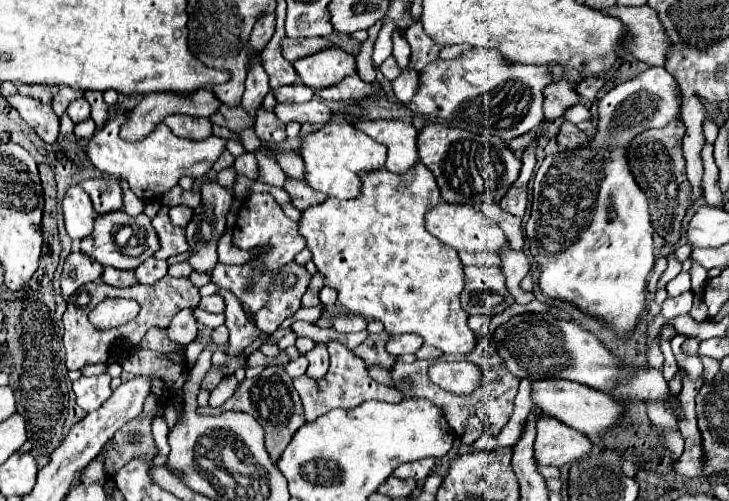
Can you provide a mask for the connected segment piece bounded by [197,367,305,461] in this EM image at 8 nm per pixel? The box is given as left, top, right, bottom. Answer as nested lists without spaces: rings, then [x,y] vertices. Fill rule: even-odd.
[[[267,367],[259,377],[253,379],[245,379],[243,383],[237,385],[233,397],[229,397],[221,407],[197,407],[199,415],[213,415],[217,411],[225,411],[225,409],[235,409],[235,411],[245,411],[251,413],[265,429],[265,447],[269,451],[269,457],[273,461],[279,459],[283,447],[289,443],[289,439],[293,437],[293,433],[305,423],[303,417],[303,403],[293,387],[293,379],[287,375],[287,371],[283,367]]]

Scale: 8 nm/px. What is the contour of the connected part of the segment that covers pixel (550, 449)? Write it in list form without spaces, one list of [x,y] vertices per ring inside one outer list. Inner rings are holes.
[[[549,415],[539,417],[535,439],[535,459],[539,465],[571,465],[587,455],[591,447],[593,443],[583,433]]]

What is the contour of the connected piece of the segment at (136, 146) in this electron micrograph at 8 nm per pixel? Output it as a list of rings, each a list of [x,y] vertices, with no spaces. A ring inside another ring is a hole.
[[[119,115],[117,119],[109,119],[103,125],[103,129],[91,137],[87,145],[87,155],[99,171],[109,173],[113,177],[125,177],[129,181],[131,191],[145,201],[163,197],[185,175],[189,175],[191,179],[207,177],[213,163],[227,149],[227,141],[215,135],[205,141],[187,141],[187,139],[175,137],[169,131],[169,127],[165,127],[165,123],[159,123],[157,129],[149,133],[141,143],[127,143],[119,139],[119,127],[123,123],[125,123],[125,115]]]

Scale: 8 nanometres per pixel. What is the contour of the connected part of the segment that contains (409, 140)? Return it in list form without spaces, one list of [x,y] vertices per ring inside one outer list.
[[[361,121],[355,123],[355,129],[371,135],[379,143],[383,143],[389,151],[389,159],[385,163],[385,169],[391,173],[405,173],[413,169],[419,163],[417,153],[417,131],[411,123],[403,121]]]

